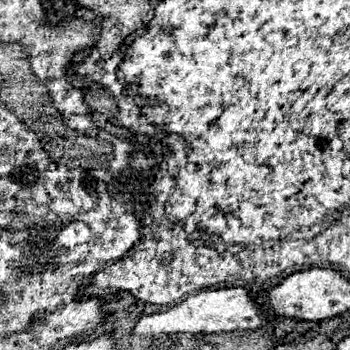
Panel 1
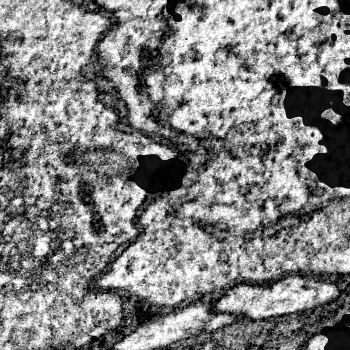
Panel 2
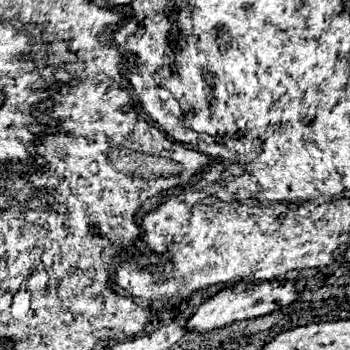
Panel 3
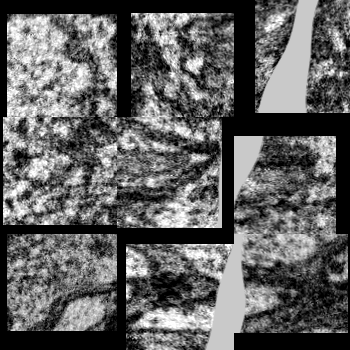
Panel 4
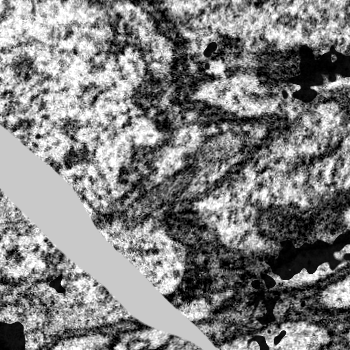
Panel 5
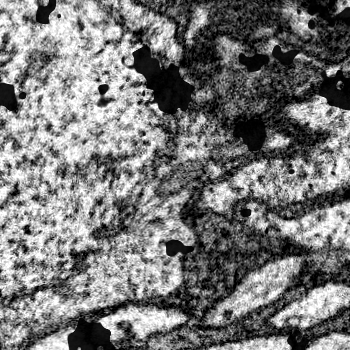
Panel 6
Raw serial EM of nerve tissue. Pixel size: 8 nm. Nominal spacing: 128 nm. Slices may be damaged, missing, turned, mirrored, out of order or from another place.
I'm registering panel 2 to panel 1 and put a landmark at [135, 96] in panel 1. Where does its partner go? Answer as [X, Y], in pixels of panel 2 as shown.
[138, 101]

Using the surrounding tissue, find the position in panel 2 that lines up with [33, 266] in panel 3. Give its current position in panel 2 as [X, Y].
[34, 270]

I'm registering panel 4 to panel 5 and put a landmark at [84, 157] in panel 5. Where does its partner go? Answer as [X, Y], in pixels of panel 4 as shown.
[42, 148]

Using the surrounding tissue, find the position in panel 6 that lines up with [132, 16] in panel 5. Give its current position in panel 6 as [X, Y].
[133, 25]

